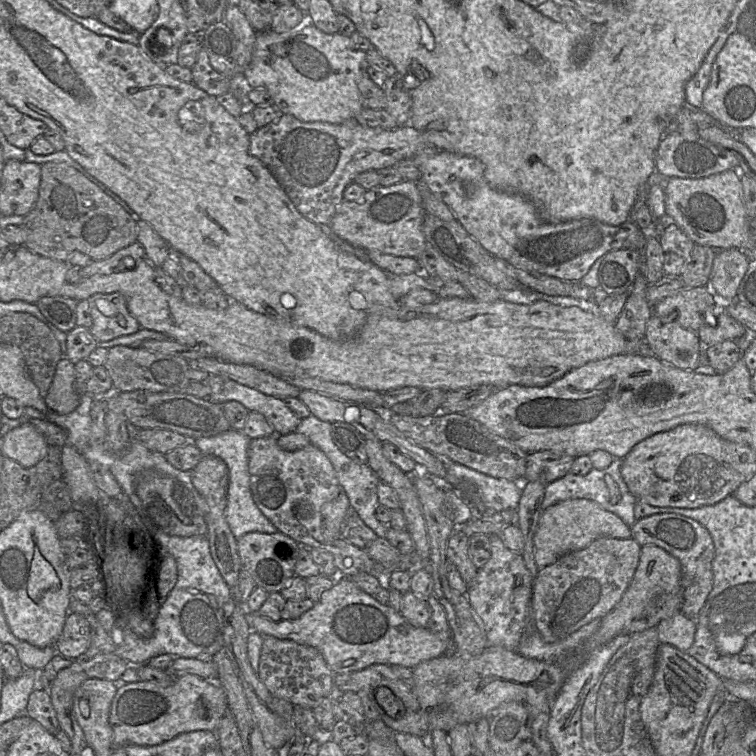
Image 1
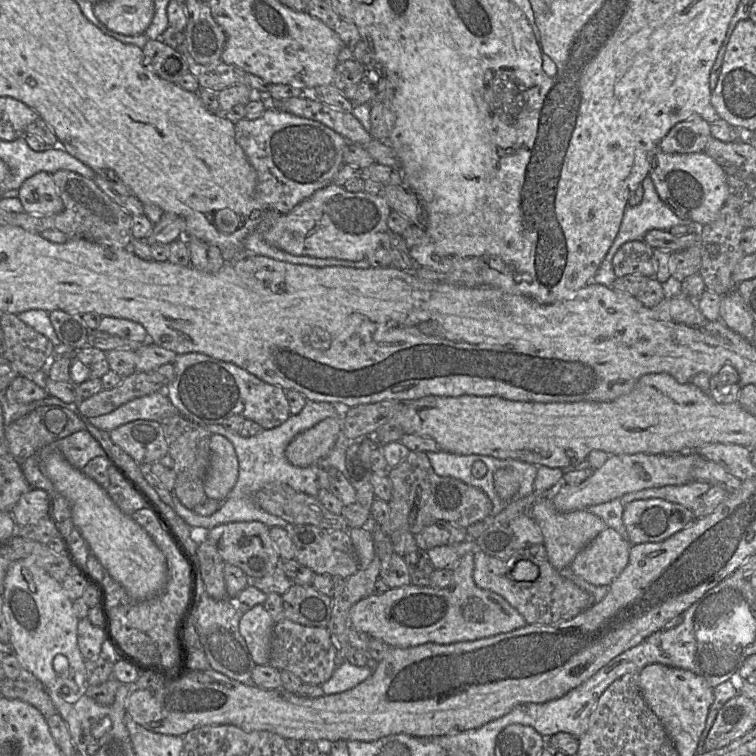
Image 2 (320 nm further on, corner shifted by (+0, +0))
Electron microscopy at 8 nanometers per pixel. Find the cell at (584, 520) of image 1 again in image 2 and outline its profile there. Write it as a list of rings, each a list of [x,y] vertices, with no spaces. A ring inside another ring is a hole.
[[[551,495],[537,501],[529,514],[537,523],[543,535],[543,546],[547,553],[546,559],[557,571],[569,566],[575,556],[601,531],[607,528],[600,517],[585,510],[568,513],[558,512],[552,503]]]

